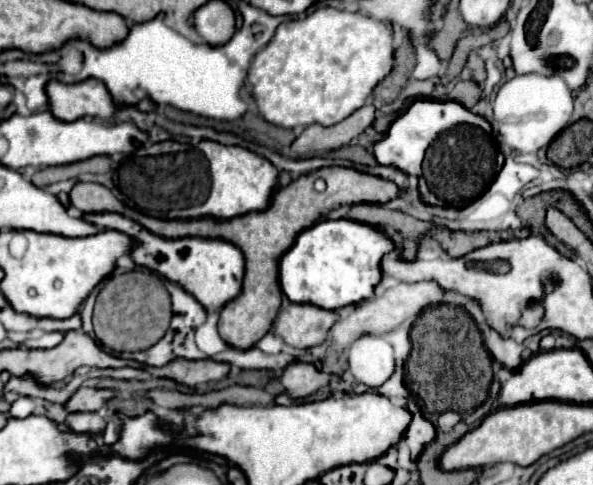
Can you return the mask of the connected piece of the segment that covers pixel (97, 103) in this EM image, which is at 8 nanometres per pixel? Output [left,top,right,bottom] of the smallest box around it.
[47,78,117,122]

